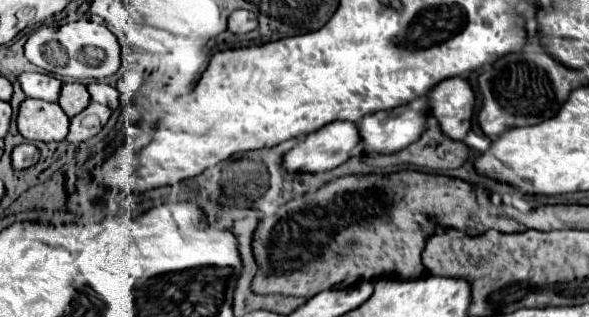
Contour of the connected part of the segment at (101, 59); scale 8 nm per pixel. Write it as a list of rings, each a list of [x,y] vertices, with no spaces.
[[[77,20],[59,28],[41,26],[29,36],[25,56],[29,62],[51,74],[71,78],[107,78],[121,66],[121,46],[115,34],[107,26],[91,20]]]

